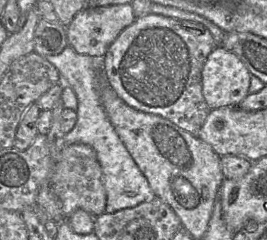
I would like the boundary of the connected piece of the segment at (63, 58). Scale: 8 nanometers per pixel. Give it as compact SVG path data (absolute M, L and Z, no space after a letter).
M69 45L58 55L42 57L58 70L65 85L70 86L77 97L77 121L74 128L65 135L65 145L80 143L94 149L101 167L102 181L106 192L105 213L112 214L153 200L156 195L120 140L102 106L100 73L103 73L103 58L92 58L78 54Z

